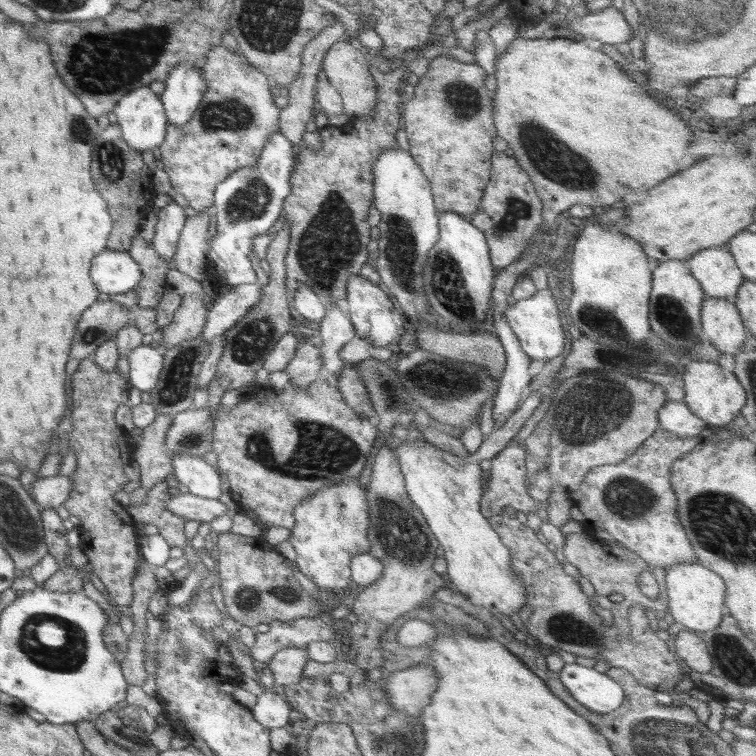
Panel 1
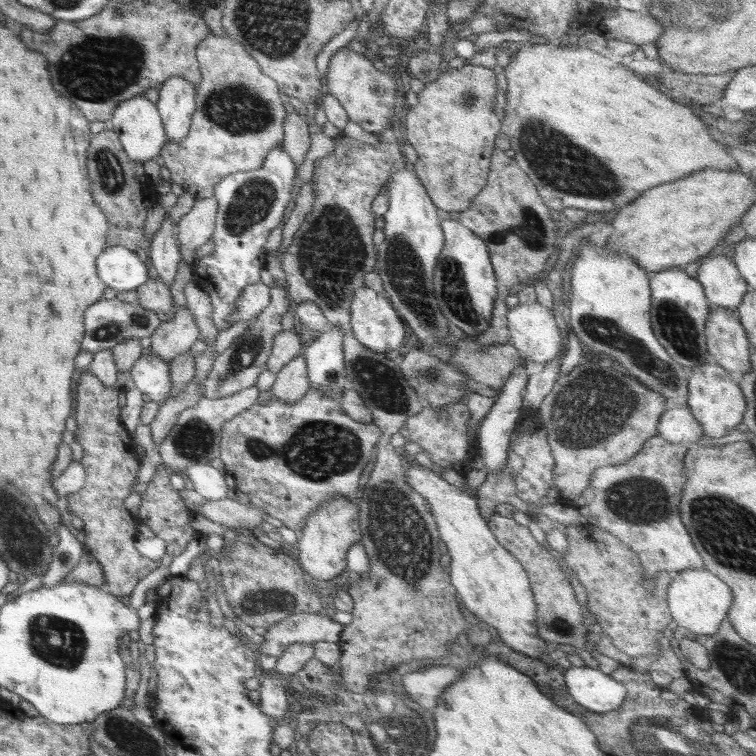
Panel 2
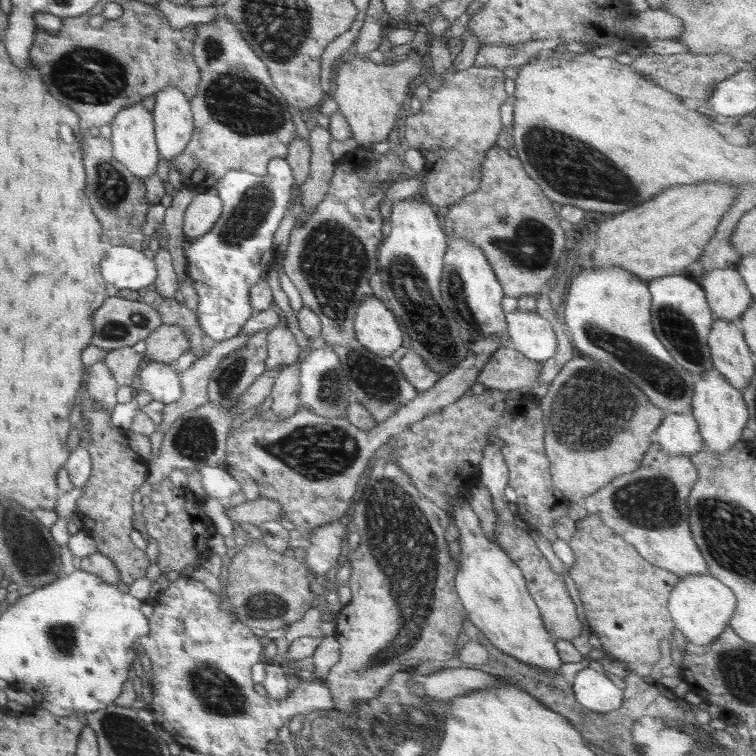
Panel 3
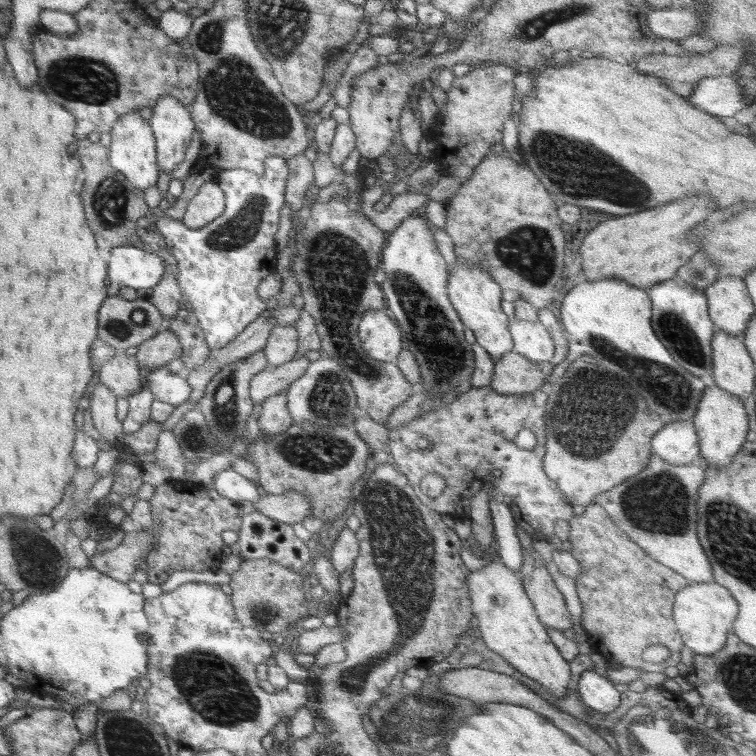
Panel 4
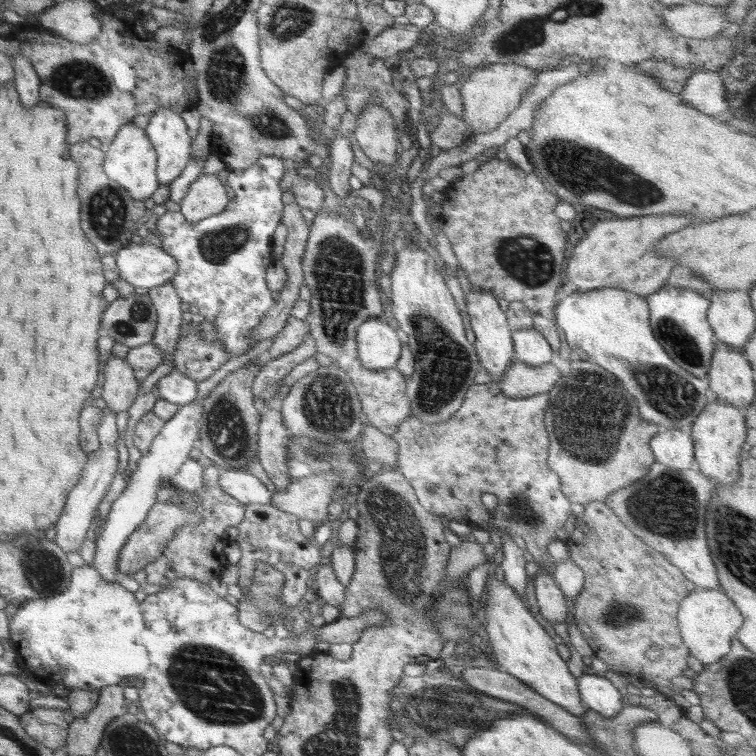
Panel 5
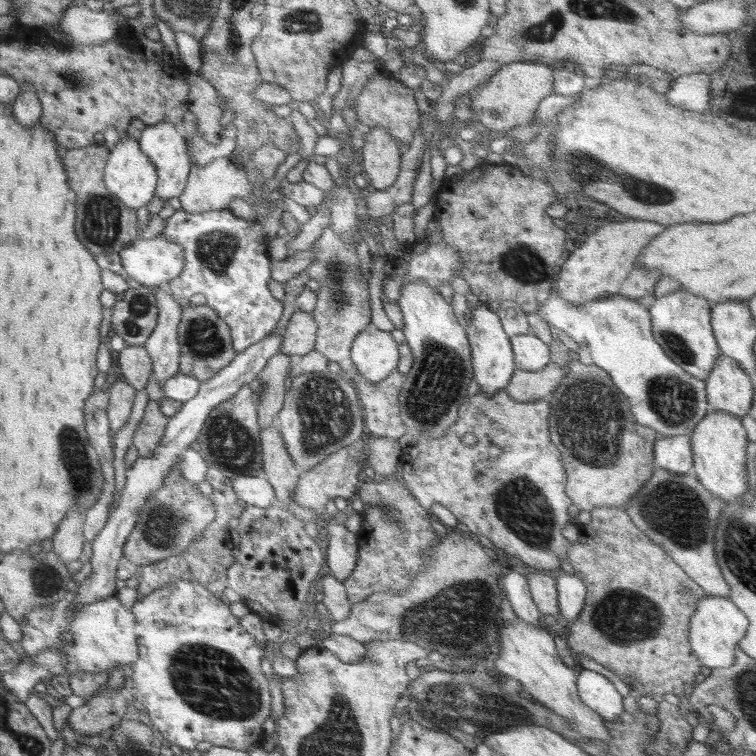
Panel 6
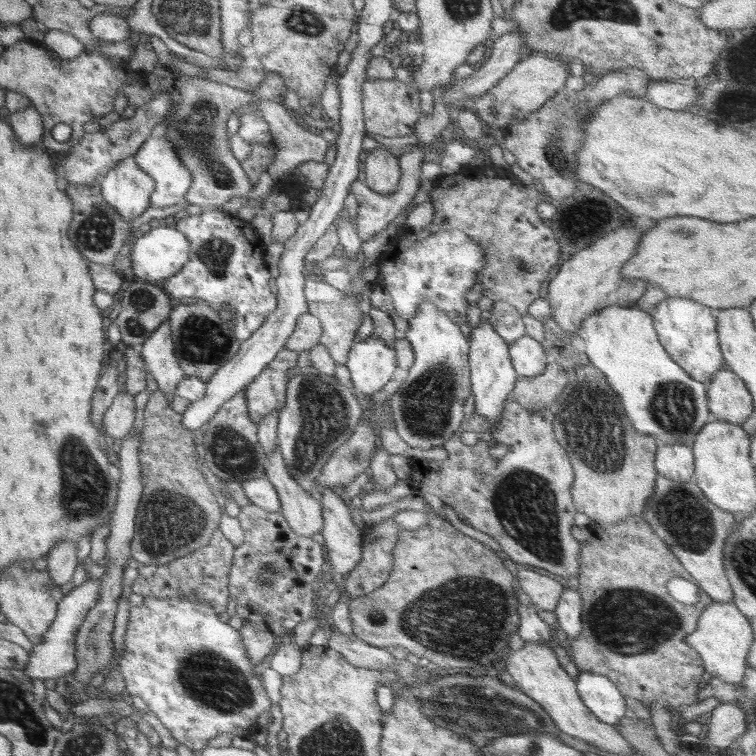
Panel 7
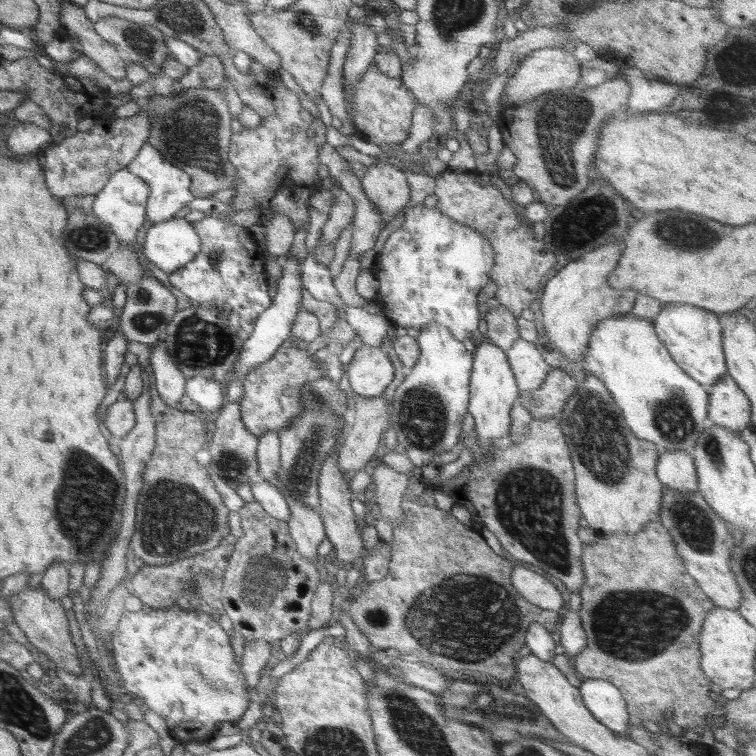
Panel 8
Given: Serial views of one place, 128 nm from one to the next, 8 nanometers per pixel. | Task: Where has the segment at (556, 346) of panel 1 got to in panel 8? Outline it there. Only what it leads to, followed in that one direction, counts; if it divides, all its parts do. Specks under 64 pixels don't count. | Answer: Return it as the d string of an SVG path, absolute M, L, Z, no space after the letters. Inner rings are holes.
M516 339L505 355L520 391L536 390L552 370L535 343L524 339Z

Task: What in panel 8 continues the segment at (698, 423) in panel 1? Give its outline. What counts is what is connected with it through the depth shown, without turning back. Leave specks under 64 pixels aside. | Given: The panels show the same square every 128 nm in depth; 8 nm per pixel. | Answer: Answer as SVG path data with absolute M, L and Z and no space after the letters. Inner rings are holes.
M669 450L659 455L656 467L658 480L675 491L696 491L697 472L689 451Z

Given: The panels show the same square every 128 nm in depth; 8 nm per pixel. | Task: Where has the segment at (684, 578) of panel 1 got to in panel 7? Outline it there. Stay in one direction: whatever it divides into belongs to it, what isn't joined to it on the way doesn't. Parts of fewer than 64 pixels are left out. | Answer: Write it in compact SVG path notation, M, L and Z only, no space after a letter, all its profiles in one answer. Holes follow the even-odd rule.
M712 601L701 613L695 631L686 637L686 642L701 656L703 667L711 675L719 676L729 683L740 682L748 667L746 655L754 635L745 614L733 603Z

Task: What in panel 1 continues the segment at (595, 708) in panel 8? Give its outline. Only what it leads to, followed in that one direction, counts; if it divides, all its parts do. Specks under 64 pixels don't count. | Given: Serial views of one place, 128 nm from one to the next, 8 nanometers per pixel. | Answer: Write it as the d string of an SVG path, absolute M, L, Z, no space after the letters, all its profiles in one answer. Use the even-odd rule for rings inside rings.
M578 663L568 664L560 672L560 680L572 696L594 712L606 714L617 710L624 700L623 688L606 673Z

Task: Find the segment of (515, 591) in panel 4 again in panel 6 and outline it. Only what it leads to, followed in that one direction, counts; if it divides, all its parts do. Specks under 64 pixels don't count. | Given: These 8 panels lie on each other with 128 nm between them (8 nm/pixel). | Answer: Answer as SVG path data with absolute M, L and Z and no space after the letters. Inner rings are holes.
M517 616L512 621L503 621L499 630L499 643L499 659L494 663L497 674L516 678L522 692L532 695L554 714L562 716L568 722L570 730L588 738L602 740L603 743L610 738L610 730L604 725L605 720L580 700L577 691L578 674L562 662L554 638L545 629Z

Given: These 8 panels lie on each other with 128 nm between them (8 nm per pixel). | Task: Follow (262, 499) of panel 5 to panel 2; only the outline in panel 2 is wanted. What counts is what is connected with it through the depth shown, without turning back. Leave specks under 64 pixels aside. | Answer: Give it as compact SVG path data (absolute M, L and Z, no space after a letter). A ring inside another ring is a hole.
M193 464L187 466L182 473L185 478L192 480L194 490L206 500L213 501L226 497L229 488L224 475L211 464Z

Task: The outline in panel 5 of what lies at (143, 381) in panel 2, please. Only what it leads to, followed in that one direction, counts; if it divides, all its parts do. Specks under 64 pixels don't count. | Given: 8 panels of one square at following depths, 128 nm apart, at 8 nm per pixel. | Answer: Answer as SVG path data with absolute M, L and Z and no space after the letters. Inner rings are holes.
M178 370L164 376L158 384L157 389L162 399L184 405L196 398L198 382L186 377Z

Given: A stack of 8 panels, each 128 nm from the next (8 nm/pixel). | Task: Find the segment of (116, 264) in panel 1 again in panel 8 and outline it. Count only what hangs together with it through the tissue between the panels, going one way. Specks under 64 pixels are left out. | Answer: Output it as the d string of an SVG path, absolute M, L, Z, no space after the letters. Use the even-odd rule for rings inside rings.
M182 218L154 223L148 230L141 252L136 256L148 259L168 275L188 265L200 252L200 236L193 224Z

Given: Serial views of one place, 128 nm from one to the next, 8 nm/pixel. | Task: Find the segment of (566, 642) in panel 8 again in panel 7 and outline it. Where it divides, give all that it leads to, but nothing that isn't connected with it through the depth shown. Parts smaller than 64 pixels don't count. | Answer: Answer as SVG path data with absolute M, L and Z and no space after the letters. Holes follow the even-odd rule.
M564 588L553 611L556 613L560 628L566 632L567 643L575 639L582 630L581 610L582 599L579 590Z

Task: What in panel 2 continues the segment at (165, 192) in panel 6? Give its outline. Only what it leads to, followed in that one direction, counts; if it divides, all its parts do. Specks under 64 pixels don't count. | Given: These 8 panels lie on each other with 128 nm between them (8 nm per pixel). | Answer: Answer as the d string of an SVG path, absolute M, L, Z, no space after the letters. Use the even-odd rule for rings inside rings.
M171 76L159 88L159 99L155 103L160 113L167 145L182 140L191 127L196 110L196 86L181 76Z

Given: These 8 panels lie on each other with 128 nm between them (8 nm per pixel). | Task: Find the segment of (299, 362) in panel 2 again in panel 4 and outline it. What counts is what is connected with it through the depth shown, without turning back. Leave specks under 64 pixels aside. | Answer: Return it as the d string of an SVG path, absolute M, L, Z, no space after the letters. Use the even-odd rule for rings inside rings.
M284 389L274 393L261 404L262 412L257 419L260 434L276 436L294 424L287 409L287 402L287 389Z

